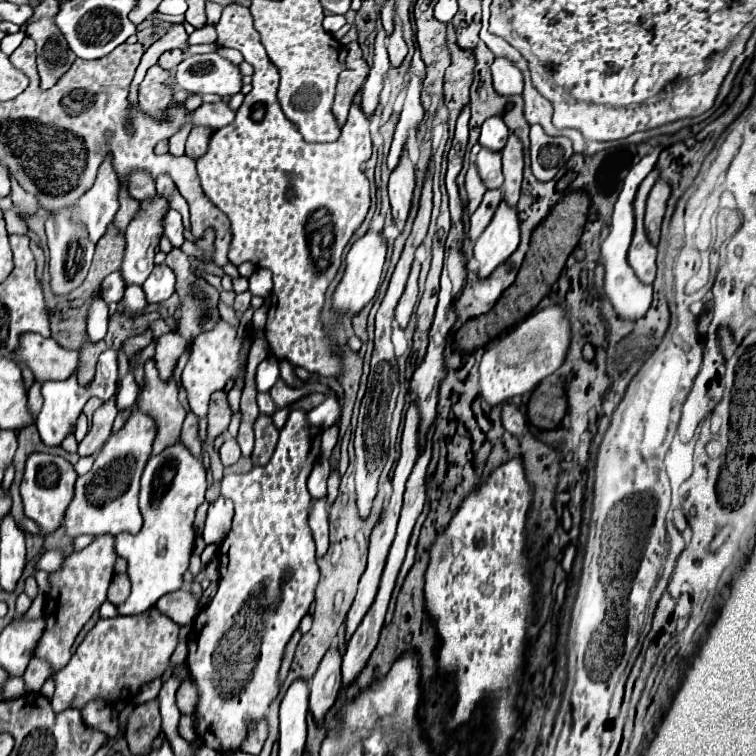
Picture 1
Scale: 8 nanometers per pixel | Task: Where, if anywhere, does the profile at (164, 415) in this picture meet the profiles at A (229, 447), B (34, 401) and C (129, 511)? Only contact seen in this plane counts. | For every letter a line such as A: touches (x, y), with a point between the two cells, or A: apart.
A: apart
B: apart
C: touches (156, 427)

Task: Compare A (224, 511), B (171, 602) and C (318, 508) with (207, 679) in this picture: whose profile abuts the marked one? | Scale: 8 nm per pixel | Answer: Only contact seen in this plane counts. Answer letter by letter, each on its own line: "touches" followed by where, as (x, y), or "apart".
A: touches (232, 518)
B: touches (195, 618)
C: touches (310, 529)

